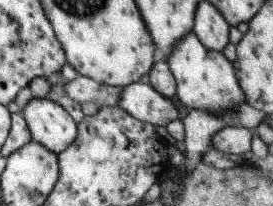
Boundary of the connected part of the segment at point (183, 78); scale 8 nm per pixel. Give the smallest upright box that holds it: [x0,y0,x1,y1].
[165,30,246,113]

